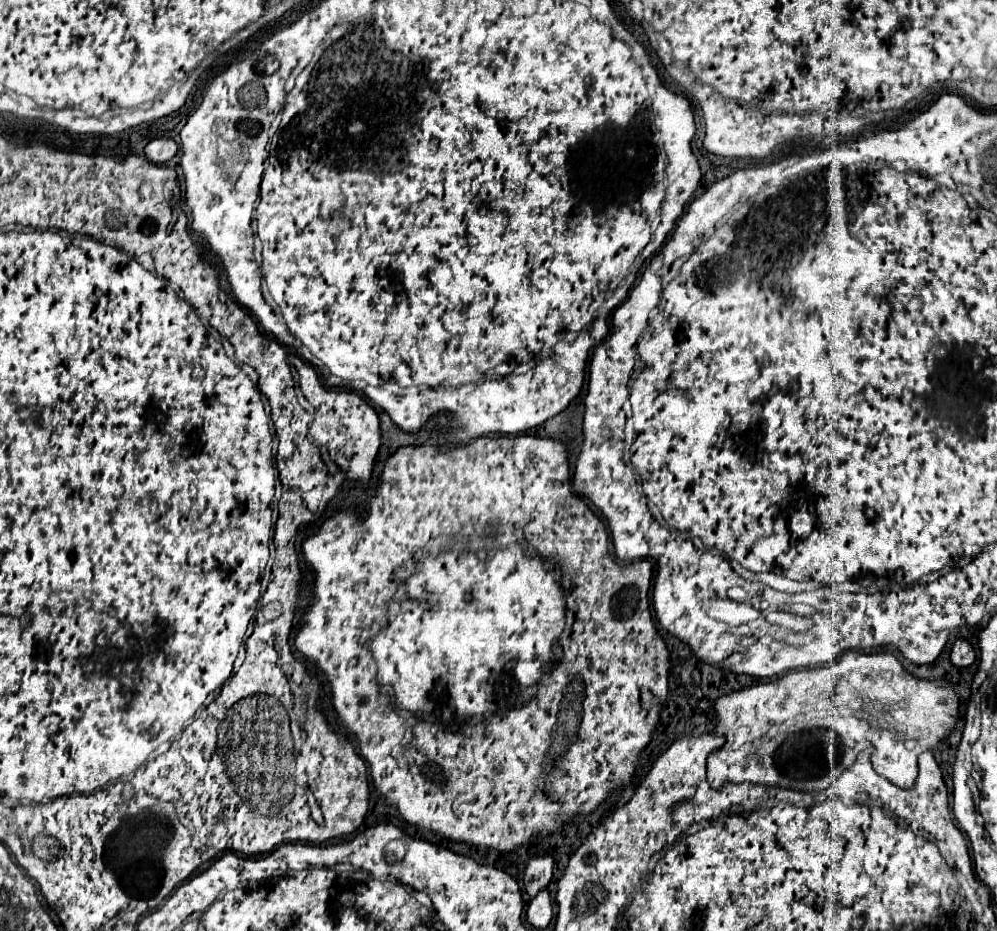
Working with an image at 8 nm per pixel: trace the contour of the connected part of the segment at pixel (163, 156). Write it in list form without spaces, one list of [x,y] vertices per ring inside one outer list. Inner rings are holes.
[[[158,138],[151,140],[145,147],[145,157],[153,163],[165,163],[177,153],[177,143],[173,139]]]

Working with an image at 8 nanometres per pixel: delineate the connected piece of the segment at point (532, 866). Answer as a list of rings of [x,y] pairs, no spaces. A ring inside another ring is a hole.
[[[549,855],[535,857],[525,867],[525,890],[534,898],[541,889],[545,889],[553,877],[553,859]]]

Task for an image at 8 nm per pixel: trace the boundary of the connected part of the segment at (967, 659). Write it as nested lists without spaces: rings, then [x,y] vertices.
[[[957,639],[951,651],[951,661],[957,667],[969,667],[975,661],[975,647],[967,639]]]

